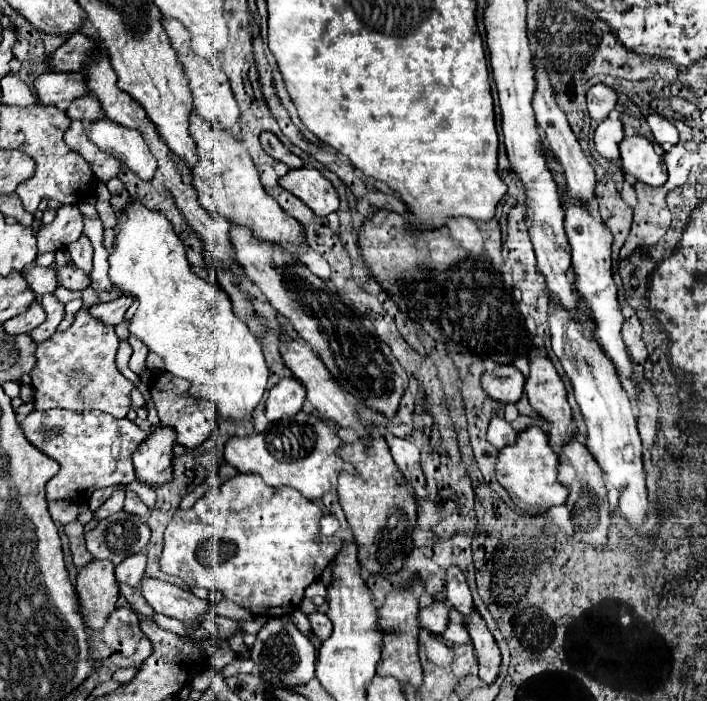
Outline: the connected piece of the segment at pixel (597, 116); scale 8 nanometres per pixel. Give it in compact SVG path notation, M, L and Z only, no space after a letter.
M598 83L588 89L586 93L586 103L588 103L588 113L594 121L602 121L610 115L610 111L616 105L616 91L604 83Z

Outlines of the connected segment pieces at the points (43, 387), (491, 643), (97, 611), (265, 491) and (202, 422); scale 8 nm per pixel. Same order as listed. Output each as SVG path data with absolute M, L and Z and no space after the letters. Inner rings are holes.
M88 305L76 313L74 323L52 339L46 339L38 345L36 371L32 371L32 387L34 387L34 407L36 409L98 409L110 413L114 417L126 417L130 411L130 391L132 383L118 371L116 367L116 351L118 351L118 335L114 325L106 325L104 321L90 315ZM78 373L78 389L74 385L74 375Z
M476 609L466 617L466 629L478 655L478 675L482 681L492 683L500 671L500 649Z
M94 559L88 563L76 579L76 593L86 617L86 625L94 631L102 629L116 609L118 585L114 577L114 565Z
M238 473L236 477L228 479L224 485L220 485L218 489L210 489L208 493L204 493L190 509L178 509L172 517L172 521L168 523L166 531L164 531L164 553L160 557L160 569L168 575L176 575L180 577L188 587L206 587L208 591L222 591L226 599L230 601L236 601L240 607L248 609L250 613L254 615L260 615L260 617L276 617L276 615L286 615L286 613L292 613L300 607L302 603L302 597L304 597L304 589L314 583L316 579L320 579L322 571L326 569L326 565L330 563L330 559L342 549L342 539L340 537L324 537L320 543L314 541L314 537L318 537L320 533L320 519L322 519L322 511L316 503L304 499L296 489L270 489L268 485L264 485L264 481L260 479L260 475L244 475L244 473Z
M168 371L152 373L152 379L150 379L148 387L150 387L150 395L154 399L160 421L164 425L170 425L176 431L176 443L180 443L186 449L196 449L210 437L212 427L217 423L218 417L214 403L208 403L206 399L194 399L188 393L188 389L190 389L188 383L168 375Z

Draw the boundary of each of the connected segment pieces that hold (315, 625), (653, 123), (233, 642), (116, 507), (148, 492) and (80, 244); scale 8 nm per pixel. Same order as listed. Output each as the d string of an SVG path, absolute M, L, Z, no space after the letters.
M316 611L316 613L310 613L308 619L310 619L314 635L318 635L318 639L322 639L322 641L328 639L328 635L332 633L332 621L328 619L328 615Z
M658 113L648 115L648 125L650 125L652 133L654 133L654 139L660 145L672 147L672 145L678 143L678 131L676 131L676 127L668 119L664 119L662 115L658 115Z
M236 631L232 637L230 637L230 647L238 653L238 655L246 655L248 653L248 649L246 649L246 645L244 645L244 633L242 631Z
M120 489L120 491L114 491L114 493L98 507L98 511L94 511L94 519L96 519L96 521L106 519L106 517L114 515L116 511L120 511L122 507L124 507L124 491Z
M133 481L132 483L126 484L123 486L125 491L134 491L143 501L143 503L150 509L154 509L156 502L156 494L155 491L150 488L148 485L139 482Z
M82 235L76 243L72 243L72 247L68 247L68 253L72 257L72 263L90 277L93 266L93 247L92 243L88 243L88 237Z

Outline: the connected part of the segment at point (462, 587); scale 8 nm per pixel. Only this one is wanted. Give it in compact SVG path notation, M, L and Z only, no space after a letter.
M448 569L446 571L446 599L464 617L474 609L472 595L470 595L470 589L468 589L468 583L466 583L462 569Z

